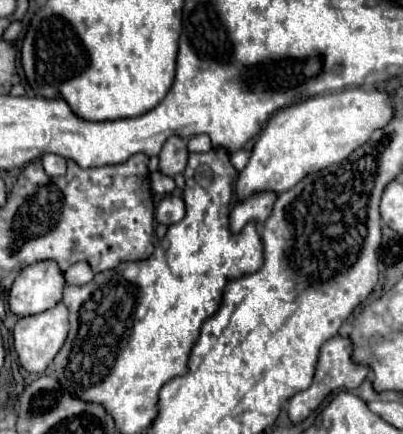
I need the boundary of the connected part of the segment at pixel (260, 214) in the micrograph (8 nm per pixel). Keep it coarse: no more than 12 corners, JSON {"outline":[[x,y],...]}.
{"outline":[[257,193],[233,207],[231,233],[247,223],[265,223],[275,193]]}

